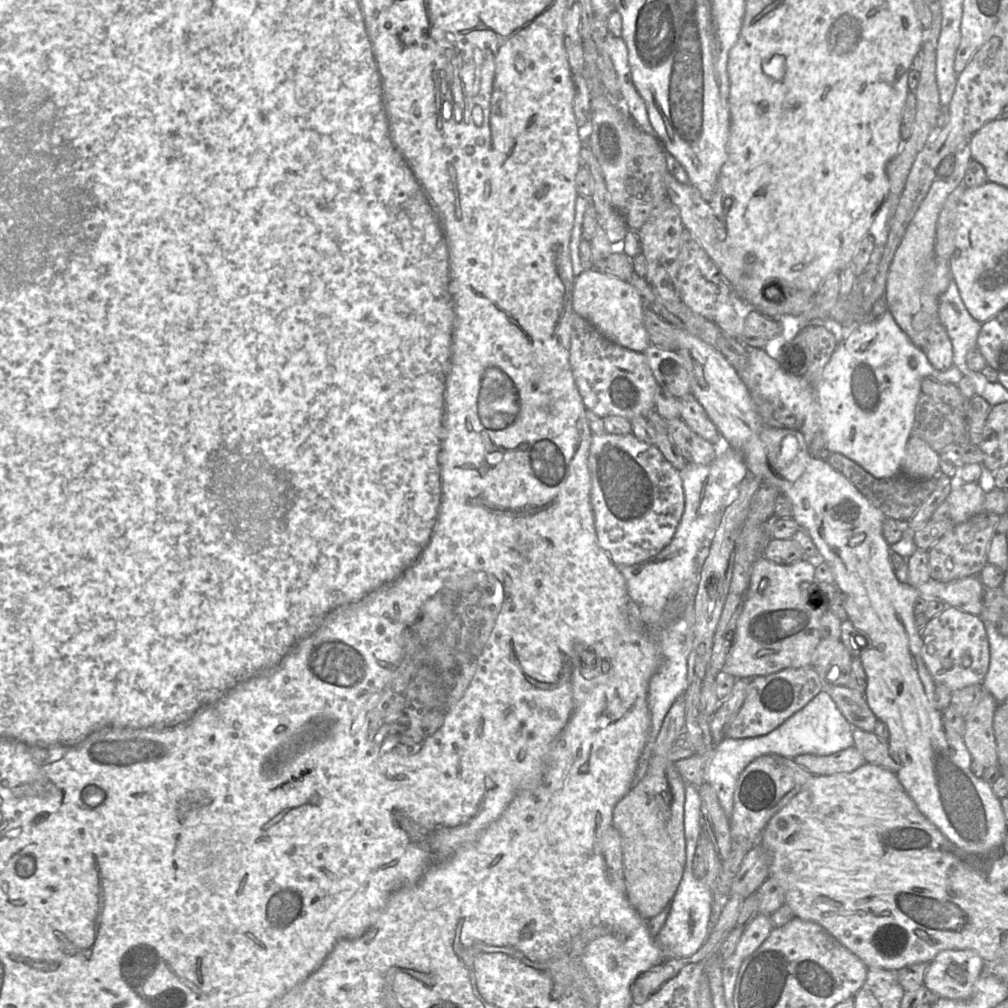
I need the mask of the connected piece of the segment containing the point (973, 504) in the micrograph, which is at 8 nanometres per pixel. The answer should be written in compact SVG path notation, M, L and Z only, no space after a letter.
M977 482L956 483L946 498L950 519L959 524L980 513L985 496L986 493Z

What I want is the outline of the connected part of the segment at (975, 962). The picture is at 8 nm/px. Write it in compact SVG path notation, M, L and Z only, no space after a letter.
M942 950L929 963L924 986L933 997L966 1000L985 964L974 950Z

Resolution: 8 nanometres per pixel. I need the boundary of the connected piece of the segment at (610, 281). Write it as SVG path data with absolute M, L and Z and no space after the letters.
M594 268L584 270L574 277L572 305L576 314L619 346L643 353L651 344L643 323L644 303L637 290L627 281L608 276Z

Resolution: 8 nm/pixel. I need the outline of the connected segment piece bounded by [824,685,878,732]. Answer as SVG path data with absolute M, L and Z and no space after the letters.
M825 686L836 706L853 728L873 732L878 719L870 709L863 693L847 686Z

